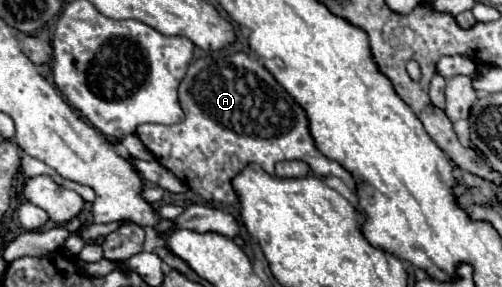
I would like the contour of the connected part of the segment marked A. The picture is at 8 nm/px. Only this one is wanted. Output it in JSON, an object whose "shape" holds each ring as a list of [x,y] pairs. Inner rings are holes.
{"shape":[[[212,53],[196,59],[178,89],[180,105],[186,113],[186,119],[176,125],[140,125],[138,137],[148,147],[148,151],[170,169],[184,185],[188,185],[194,193],[204,197],[206,201],[218,201],[226,205],[236,205],[238,195],[232,187],[232,179],[250,163],[258,163],[266,169],[268,175],[274,175],[274,165],[284,159],[300,159],[310,165],[312,173],[318,177],[338,177],[350,189],[356,189],[356,179],[350,171],[346,171],[340,163],[328,159],[318,151],[314,139],[308,129],[306,111],[286,93],[286,89],[274,79],[274,75],[258,61],[248,57],[246,53]]]}

